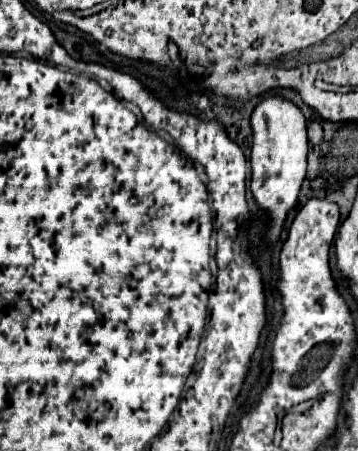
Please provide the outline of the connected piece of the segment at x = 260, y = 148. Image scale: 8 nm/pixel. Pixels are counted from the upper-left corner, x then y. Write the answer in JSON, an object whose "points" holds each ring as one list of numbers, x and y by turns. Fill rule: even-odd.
{"points":[[267,96,261,100,251,114,253,126,253,148,251,148,251,192,261,208,271,216,271,228,267,242,273,244,279,238,287,212,295,206,301,182,307,170,307,120,303,112,283,96]]}

